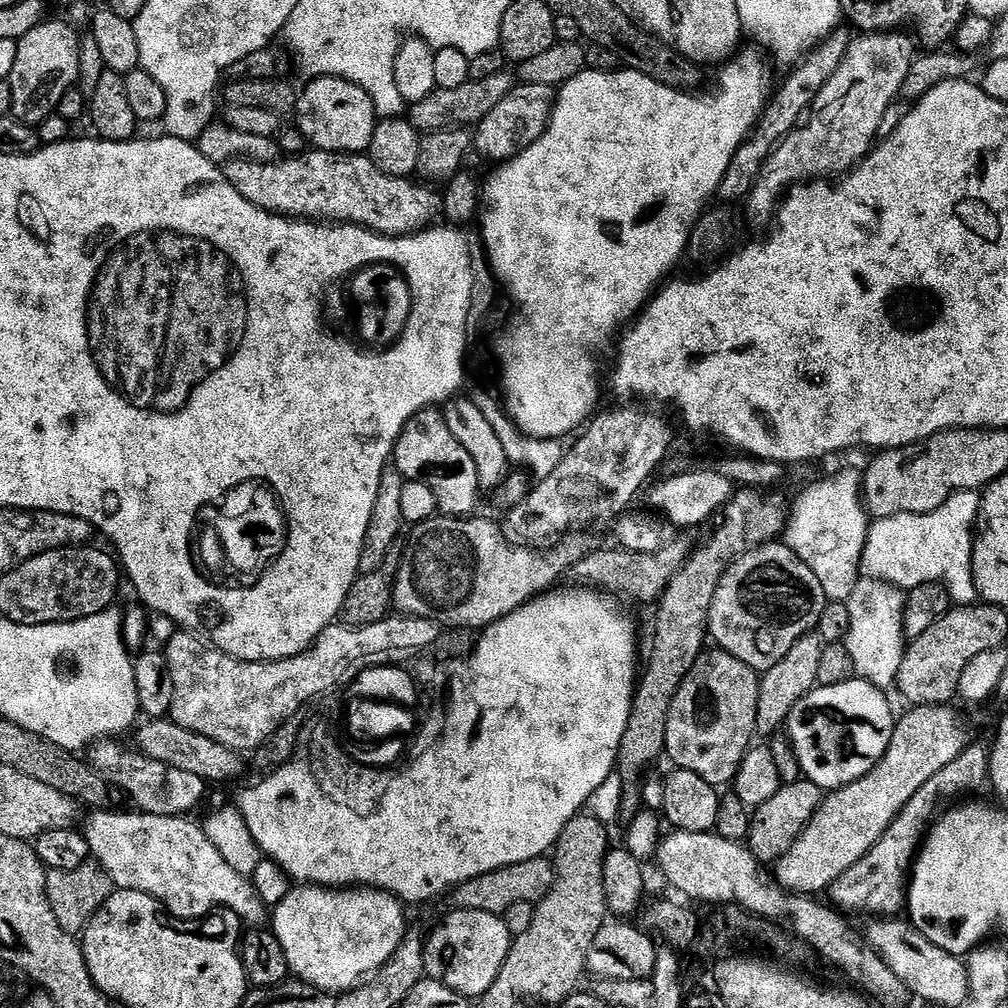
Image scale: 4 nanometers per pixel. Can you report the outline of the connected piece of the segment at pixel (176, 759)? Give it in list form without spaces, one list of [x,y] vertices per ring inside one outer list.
[[[149,719],[148,724],[139,725],[140,733],[136,740],[140,743],[139,751],[151,760],[162,762],[172,770],[186,770],[186,774],[198,774],[209,785],[224,784],[227,780],[236,780],[244,772],[245,757],[241,753],[228,748],[225,744],[214,742],[202,734],[194,734],[182,726],[173,724],[171,719]]]

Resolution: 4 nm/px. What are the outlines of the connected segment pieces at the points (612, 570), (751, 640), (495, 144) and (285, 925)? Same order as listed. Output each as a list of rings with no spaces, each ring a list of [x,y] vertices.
[[[677,534],[668,546],[658,550],[657,553],[636,553],[625,550],[596,552],[596,550],[592,550],[583,557],[582,565],[584,564],[584,572],[588,575],[587,583],[589,585],[597,586],[602,590],[618,588],[622,592],[629,592],[632,596],[646,600],[652,606],[659,601],[670,578],[674,578],[674,574],[678,574],[678,570],[682,570],[697,548],[698,542],[692,537],[692,534]]]
[[[756,568],[741,582],[733,574],[725,574],[720,579],[718,590],[714,594],[714,602],[710,606],[708,615],[708,630],[711,639],[716,639],[715,647],[730,653],[738,662],[750,666],[758,674],[769,672],[804,636],[809,635],[819,625],[823,614],[825,601],[816,600],[817,593],[807,588],[800,580],[795,580],[788,572],[780,568]]]
[[[521,83],[513,87],[490,114],[480,121],[474,132],[474,148],[478,153],[489,156],[495,162],[503,162],[512,159],[513,156],[519,156],[548,129],[548,124],[552,121],[552,111],[556,108],[557,89],[551,84],[526,84]]]
[[[296,886],[292,892],[282,900],[280,904],[275,905],[270,912],[270,930],[278,938],[278,942],[282,946],[282,954],[286,954],[286,962],[288,963],[289,973],[293,977],[297,976],[304,984],[309,984],[309,989],[315,990],[320,994],[343,994],[351,992],[354,988],[359,988],[365,983],[364,980],[371,972],[379,973],[384,965],[391,960],[394,950],[398,950],[398,946],[406,935],[406,927],[404,928],[404,912],[401,901],[395,896],[383,891],[377,890],[372,886],[352,886],[347,890],[337,890],[332,886]]]

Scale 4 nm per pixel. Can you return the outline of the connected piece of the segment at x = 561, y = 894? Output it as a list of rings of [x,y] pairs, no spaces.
[[[589,814],[575,816],[562,830],[554,849],[556,880],[546,898],[535,905],[536,913],[534,922],[530,922],[530,930],[513,939],[512,949],[504,963],[503,972],[516,988],[520,988],[520,992],[544,992],[544,1002],[563,1002],[577,991],[575,976],[583,964],[585,967],[594,938],[610,916],[604,889],[604,863],[610,851],[608,832],[603,823]]]

